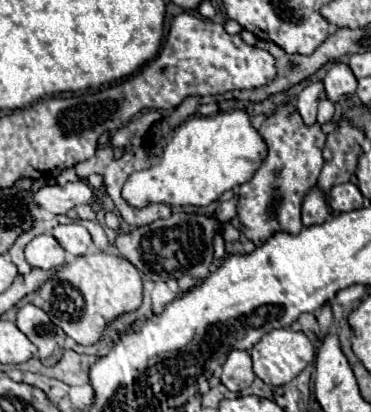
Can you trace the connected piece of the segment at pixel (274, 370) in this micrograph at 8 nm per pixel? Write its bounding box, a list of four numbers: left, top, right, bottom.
[250,329,316,385]

